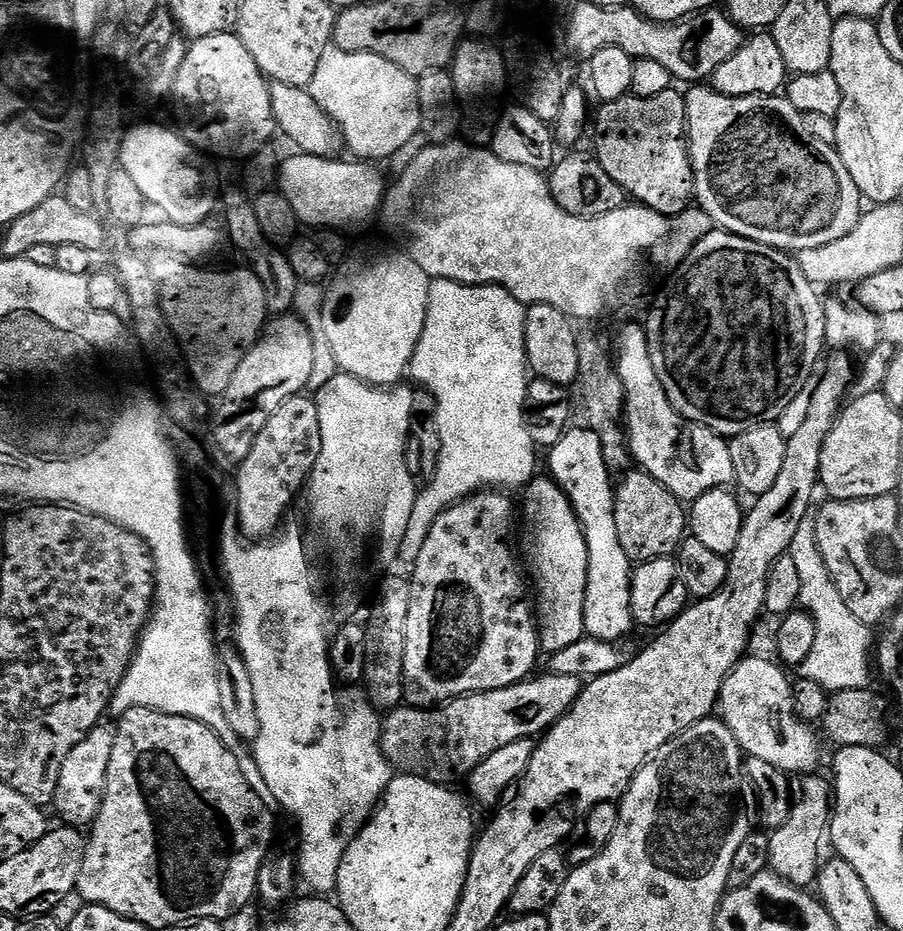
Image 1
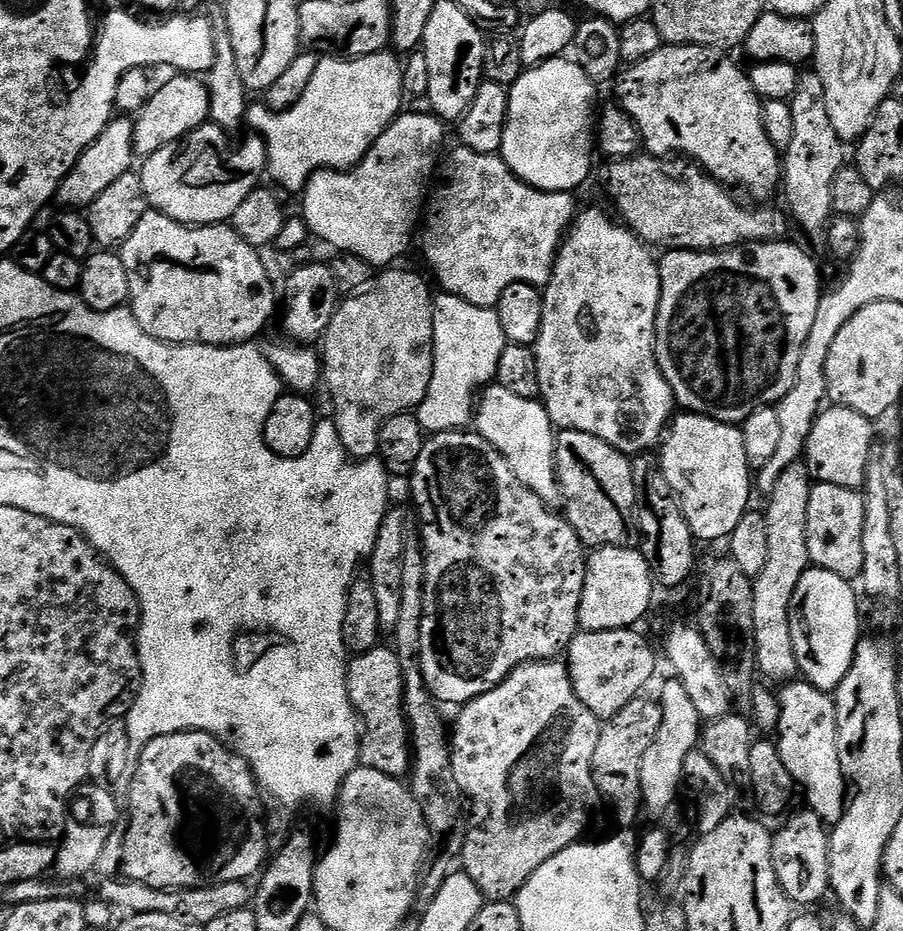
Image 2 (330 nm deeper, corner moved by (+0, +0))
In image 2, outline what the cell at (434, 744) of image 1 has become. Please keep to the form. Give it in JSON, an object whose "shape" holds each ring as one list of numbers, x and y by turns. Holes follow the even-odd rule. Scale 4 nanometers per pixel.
{"shape":[[377,646,349,659,348,693,362,725,360,764,387,776,407,777,412,766,412,746,408,722,404,719,402,666,398,666,398,658,391,647]]}

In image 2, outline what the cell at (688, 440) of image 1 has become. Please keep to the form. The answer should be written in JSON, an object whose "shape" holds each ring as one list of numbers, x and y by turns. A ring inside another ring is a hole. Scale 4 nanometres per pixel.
{"shape":[[588,208,579,213,573,220,568,235,564,237,559,252,556,253,556,265,552,268,552,277,543,285,544,309,542,310,542,330,538,334,534,351,538,362,538,382,540,383,540,400,544,409,550,414,557,429,569,432,578,430,602,438,625,454,639,454,652,449,661,443,662,437,673,419,674,397,672,387,666,382,662,370,656,361,656,319,660,301,660,266,657,257,651,256,649,245,645,244,631,228,623,223,611,220,600,208]]}

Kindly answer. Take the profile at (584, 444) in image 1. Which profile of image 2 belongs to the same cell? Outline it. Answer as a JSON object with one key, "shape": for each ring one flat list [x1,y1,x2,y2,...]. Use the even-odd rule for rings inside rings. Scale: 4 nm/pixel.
{"shape":[[493,383,479,393,474,409,474,428,482,438,486,438,486,442,490,442,490,446,494,446,494,450,498,450,498,454,502,454,502,458,506,458,510,470,518,474,518,482,534,490,534,494,538,494,538,498,542,498,544,504,552,506,555,505,555,500,557,503,561,499,560,483,556,477,556,432,550,414,540,400,518,398,518,394]]}

